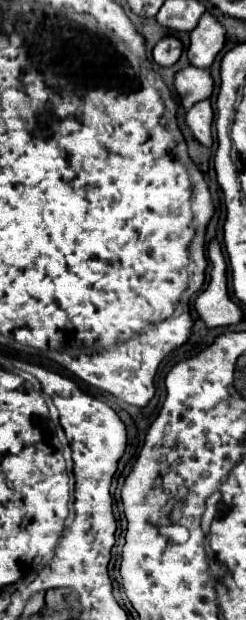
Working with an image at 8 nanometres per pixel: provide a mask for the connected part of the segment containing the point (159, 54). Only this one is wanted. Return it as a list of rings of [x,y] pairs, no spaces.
[[[164,37],[154,47],[154,61],[160,67],[170,67],[180,59],[180,53],[182,53],[182,43],[176,37]]]

